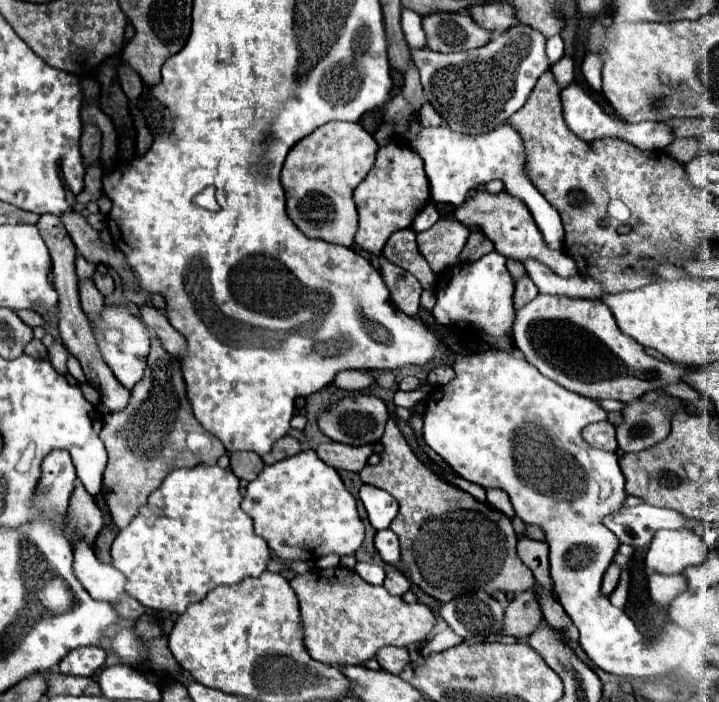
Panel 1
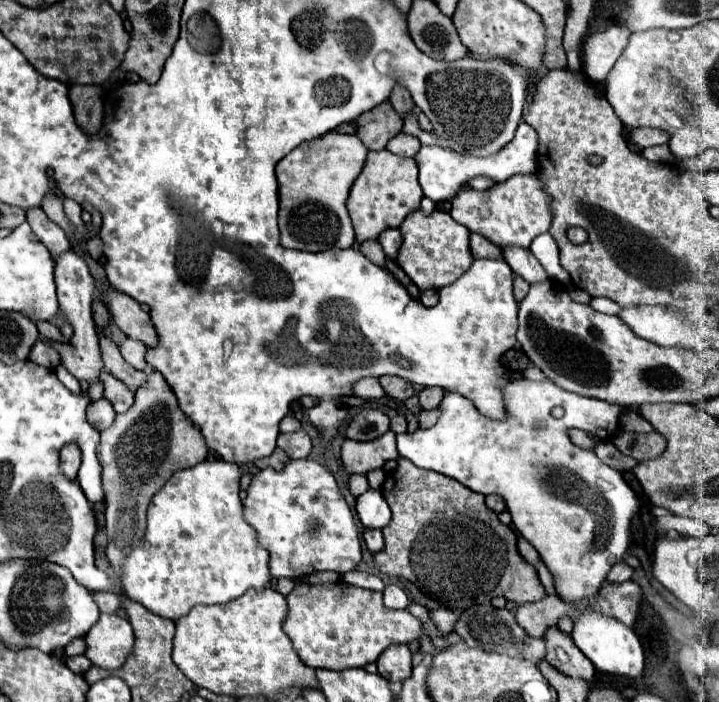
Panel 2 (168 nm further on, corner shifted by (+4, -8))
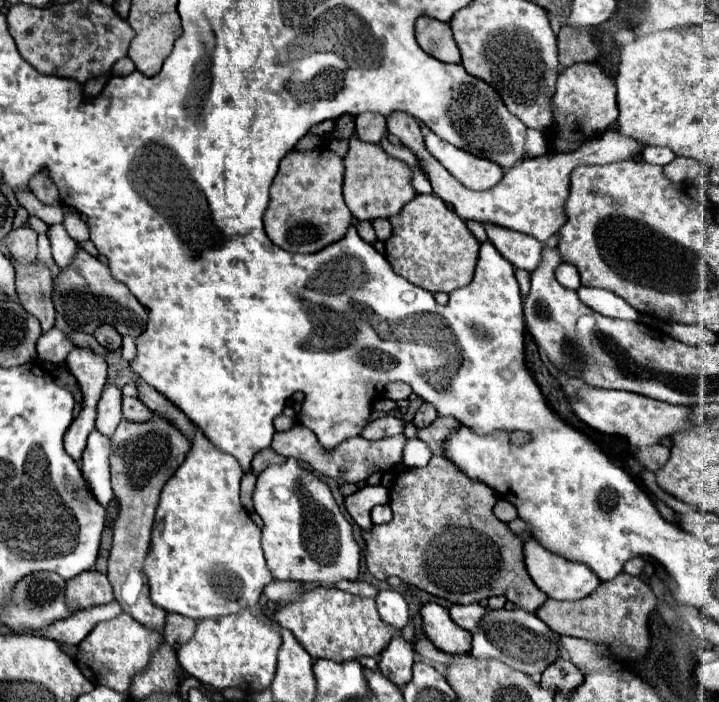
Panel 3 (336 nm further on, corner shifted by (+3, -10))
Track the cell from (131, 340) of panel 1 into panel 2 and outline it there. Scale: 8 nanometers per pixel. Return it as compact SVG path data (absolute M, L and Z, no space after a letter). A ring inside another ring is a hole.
M125 338L125 342L119 344L119 350L129 366L133 366L135 370L147 370L147 362L145 362L147 346L143 346L143 342L135 338Z

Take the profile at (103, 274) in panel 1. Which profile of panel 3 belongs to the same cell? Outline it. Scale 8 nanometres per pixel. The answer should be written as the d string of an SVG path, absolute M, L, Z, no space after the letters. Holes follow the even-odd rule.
M100 326L96 332L94 332L96 340L108 348L108 350L118 350L122 346L122 336L112 328L112 326Z

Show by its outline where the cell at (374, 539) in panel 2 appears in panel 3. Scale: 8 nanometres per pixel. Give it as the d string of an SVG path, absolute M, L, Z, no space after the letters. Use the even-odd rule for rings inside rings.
M364 486L362 490L356 490L354 494L344 498L344 506L348 510L348 514L352 516L352 520L362 528L362 530L370 530L372 528L372 520L370 520L370 508L374 508L380 502L388 502L388 488L384 486Z

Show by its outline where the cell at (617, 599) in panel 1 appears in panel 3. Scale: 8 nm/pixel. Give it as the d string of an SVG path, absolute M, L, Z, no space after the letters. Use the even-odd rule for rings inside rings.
M620 572L614 580L602 582L598 590L592 592L588 598L574 602L560 602L552 598L546 600L546 604L536 612L536 616L558 634L606 644L624 644L642 658L650 648L648 616L654 608L656 596L650 586L644 584L638 576L628 576L626 572Z

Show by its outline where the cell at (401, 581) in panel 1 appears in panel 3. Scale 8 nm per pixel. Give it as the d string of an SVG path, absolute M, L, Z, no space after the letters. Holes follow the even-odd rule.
M384 590L376 596L380 618L396 630L402 630L408 622L408 604L396 590Z

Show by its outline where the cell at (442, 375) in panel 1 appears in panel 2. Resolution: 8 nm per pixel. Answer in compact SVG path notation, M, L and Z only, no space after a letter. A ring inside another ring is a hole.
M429 386L429 388L423 388L423 392L419 394L419 402L423 406L423 410L431 410L431 408L437 408L441 398L443 398L445 390L439 388L439 386Z

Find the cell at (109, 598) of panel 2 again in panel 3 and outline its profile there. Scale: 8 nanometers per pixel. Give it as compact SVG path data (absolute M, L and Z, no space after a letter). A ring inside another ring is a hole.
M96 570L82 572L72 580L66 580L66 604L72 610L86 610L92 606L108 604L114 600L112 586L106 574Z

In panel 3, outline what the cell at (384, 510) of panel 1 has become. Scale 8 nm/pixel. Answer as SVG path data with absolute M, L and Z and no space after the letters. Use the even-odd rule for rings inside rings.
M380 504L372 508L372 522L374 524L386 524L392 520L392 510L388 504Z

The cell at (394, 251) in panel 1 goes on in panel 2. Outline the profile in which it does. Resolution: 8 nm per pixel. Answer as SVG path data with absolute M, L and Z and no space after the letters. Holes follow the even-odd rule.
M389 228L389 230L385 230L385 232L379 236L379 244L383 246L387 258L391 258L393 262L397 262L397 254L399 254L401 242L403 242L401 232L395 230L395 228Z

